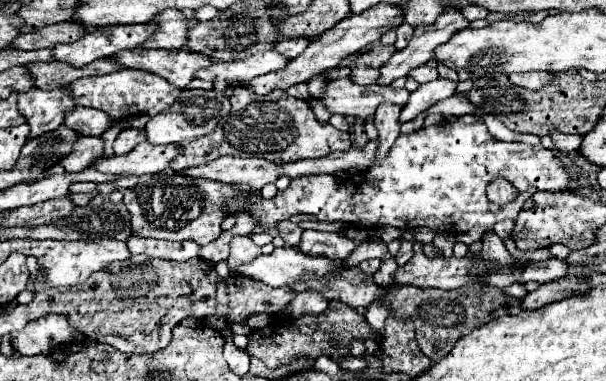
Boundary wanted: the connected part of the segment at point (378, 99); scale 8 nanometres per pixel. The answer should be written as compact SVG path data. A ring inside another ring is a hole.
M347 76L327 84L327 90L321 98L331 114L355 116L355 118L367 120L375 116L377 106L385 100L397 106L405 106L409 92L405 88L395 90L391 86L381 86L381 84L359 86Z

